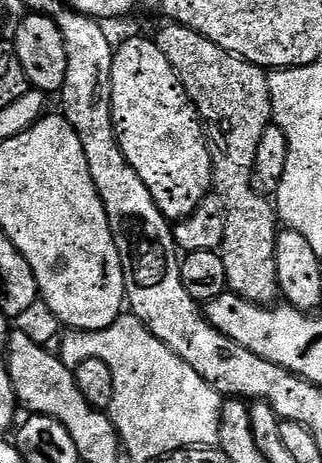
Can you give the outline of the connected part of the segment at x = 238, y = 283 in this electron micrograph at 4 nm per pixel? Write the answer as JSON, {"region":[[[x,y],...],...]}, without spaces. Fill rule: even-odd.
{"region":[[[173,21],[165,24],[159,35],[156,35],[158,47],[168,57],[172,69],[178,71],[180,81],[186,86],[188,97],[198,108],[198,118],[204,124],[204,134],[212,144],[210,160],[214,162],[213,190],[222,198],[224,212],[224,226],[222,229],[222,246],[220,254],[224,261],[224,273],[228,273],[227,288],[233,294],[244,297],[253,303],[270,305],[279,298],[278,274],[276,273],[276,247],[280,220],[275,204],[265,199],[267,196],[256,186],[254,166],[256,153],[260,149],[260,137],[264,137],[267,127],[272,123],[270,110],[270,90],[268,89],[268,75],[255,63],[233,55],[231,51],[220,49],[212,41],[208,41],[200,33],[183,27],[181,23]]]}

